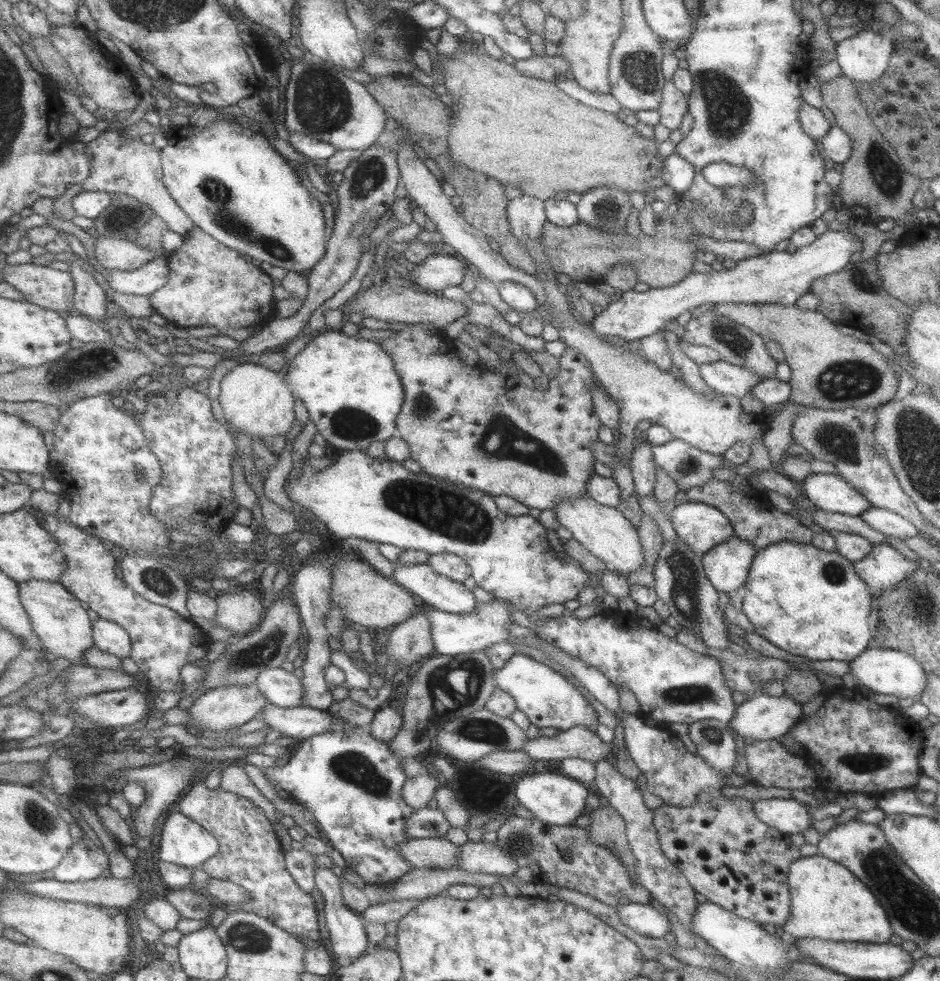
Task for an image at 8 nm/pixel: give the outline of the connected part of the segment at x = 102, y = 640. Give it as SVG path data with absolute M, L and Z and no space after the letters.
M99 618L94 622L95 645L104 652L119 656L122 660L131 657L133 640L127 629L112 620Z

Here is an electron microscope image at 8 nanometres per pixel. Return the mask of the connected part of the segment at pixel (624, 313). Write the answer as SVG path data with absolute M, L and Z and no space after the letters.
M828 229L816 237L813 243L799 247L793 253L773 249L738 260L730 269L711 269L704 273L691 271L683 280L668 287L648 288L646 292L634 292L632 289L623 291L621 298L608 304L598 316L594 316L590 324L601 336L639 341L643 336L664 329L668 320L703 304L771 303L789 306L809 292L813 280L840 271L849 263L849 256L853 252L862 250L863 242L855 234Z

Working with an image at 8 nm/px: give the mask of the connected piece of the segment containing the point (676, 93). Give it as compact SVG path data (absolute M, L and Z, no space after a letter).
M665 81L661 89L662 99L656 111L659 113L659 124L670 131L681 124L683 114L688 111L688 95L675 88L671 81Z

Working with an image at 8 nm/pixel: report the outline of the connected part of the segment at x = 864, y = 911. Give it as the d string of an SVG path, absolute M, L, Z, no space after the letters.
M819 854L792 860L788 868L790 915L781 930L795 939L885 944L893 934L873 893L844 866Z

